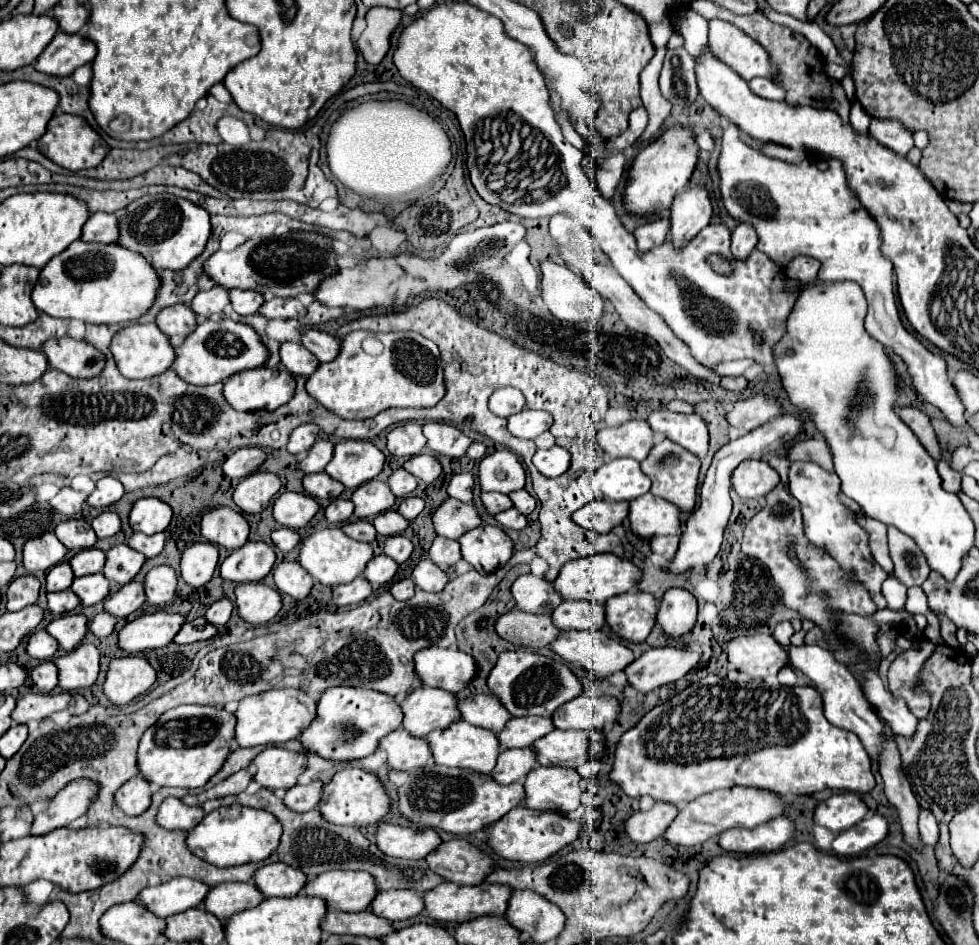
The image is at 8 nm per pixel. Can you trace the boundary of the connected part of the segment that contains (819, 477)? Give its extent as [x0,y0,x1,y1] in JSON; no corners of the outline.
[789,462,887,610]

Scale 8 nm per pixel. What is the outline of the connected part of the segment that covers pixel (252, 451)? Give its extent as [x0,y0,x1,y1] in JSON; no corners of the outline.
[223,448,267,478]

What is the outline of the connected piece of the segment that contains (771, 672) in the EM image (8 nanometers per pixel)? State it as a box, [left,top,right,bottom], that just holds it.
[727,634,787,678]

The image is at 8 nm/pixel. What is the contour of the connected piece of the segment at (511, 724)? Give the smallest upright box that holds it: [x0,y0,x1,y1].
[497,718,555,750]

